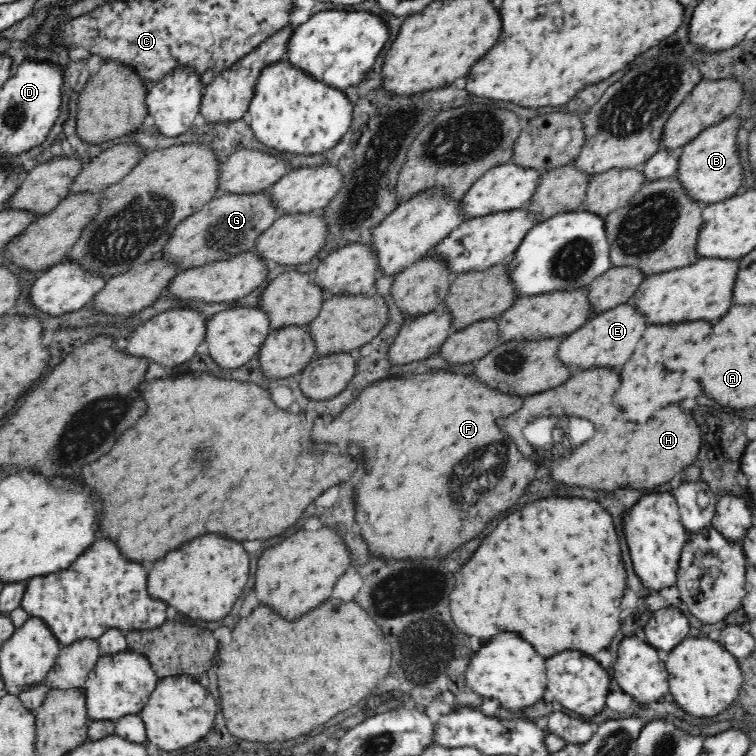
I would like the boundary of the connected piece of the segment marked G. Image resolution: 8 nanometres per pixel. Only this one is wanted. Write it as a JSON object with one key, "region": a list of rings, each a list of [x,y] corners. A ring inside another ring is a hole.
{"region":[[[268,190],[238,194],[222,192],[178,224],[164,247],[163,256],[177,264],[180,270],[224,260],[232,254],[252,249],[257,238],[280,215],[280,208]]]}

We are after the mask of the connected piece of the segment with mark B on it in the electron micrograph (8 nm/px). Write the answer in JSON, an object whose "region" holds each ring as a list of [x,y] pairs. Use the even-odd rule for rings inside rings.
{"region":[[[726,118],[705,128],[696,138],[679,149],[680,167],[675,177],[684,185],[690,198],[700,200],[706,205],[720,202],[736,194],[736,190],[744,184],[744,172],[736,148],[738,128],[740,118]]]}

